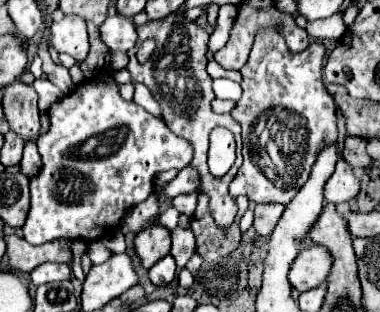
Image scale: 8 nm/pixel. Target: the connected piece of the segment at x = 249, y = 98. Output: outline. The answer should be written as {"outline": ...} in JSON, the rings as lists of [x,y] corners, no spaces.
{"outline":[[[262,28],[258,30],[256,34],[256,40],[254,40],[254,46],[252,46],[252,52],[250,52],[250,58],[248,58],[248,64],[240,70],[244,80],[242,80],[242,98],[236,102],[234,110],[230,112],[234,116],[236,122],[240,122],[242,126],[242,140],[244,140],[244,148],[242,148],[242,154],[244,154],[244,164],[240,168],[240,172],[236,174],[236,178],[230,182],[230,196],[246,196],[248,200],[256,202],[256,204],[288,204],[296,192],[302,188],[302,182],[308,180],[308,174],[310,174],[310,166],[316,162],[316,156],[320,152],[320,148],[324,148],[324,144],[332,144],[332,140],[338,138],[338,126],[336,126],[336,104],[332,100],[332,96],[326,92],[324,88],[324,82],[322,82],[322,62],[324,62],[324,56],[326,56],[326,50],[320,42],[312,42],[304,52],[300,54],[292,54],[286,46],[286,40],[282,38],[282,34],[274,28]]]}

